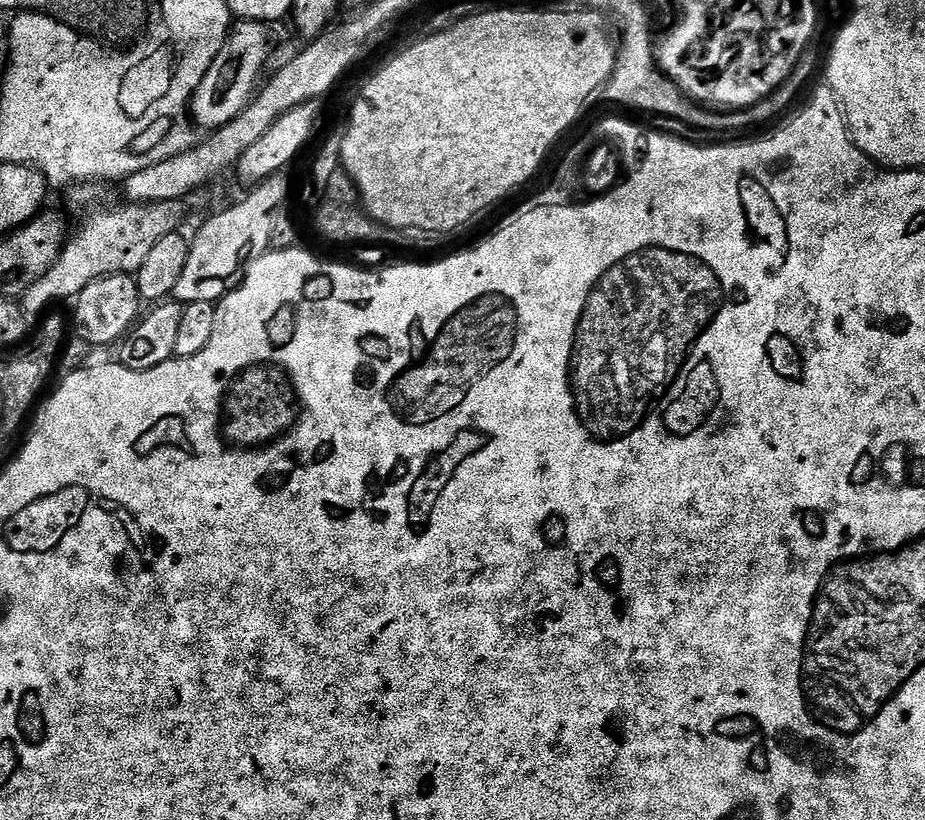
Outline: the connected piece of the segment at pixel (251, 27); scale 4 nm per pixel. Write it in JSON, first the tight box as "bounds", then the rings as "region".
{"bounds":[190,19,274,130],"region":[[[237,19],[233,23],[231,35],[224,41],[222,50],[218,50],[210,70],[199,77],[196,93],[192,95],[190,116],[199,127],[201,124],[207,130],[221,128],[247,110],[265,75],[263,63],[274,47],[274,40],[268,37],[268,28],[267,23],[258,20]]]}

